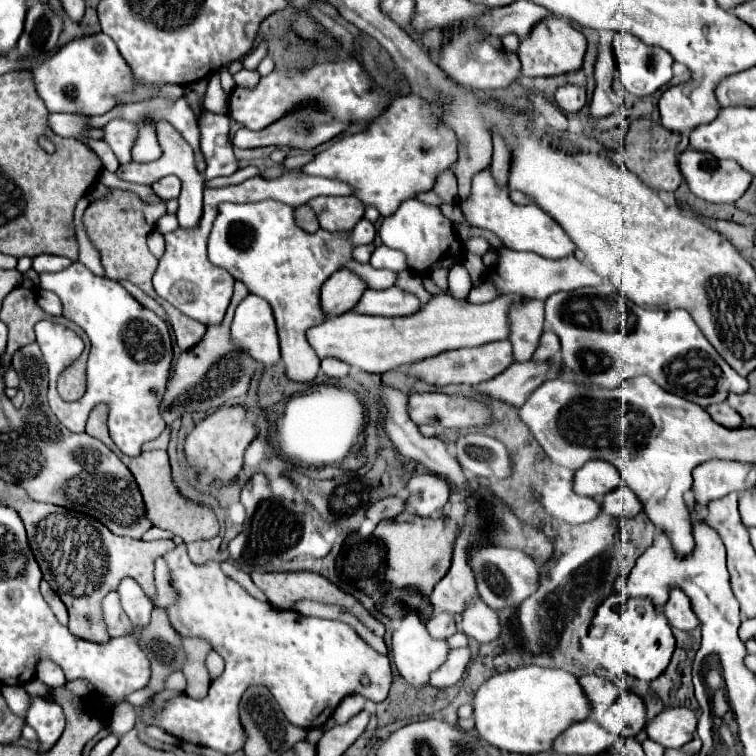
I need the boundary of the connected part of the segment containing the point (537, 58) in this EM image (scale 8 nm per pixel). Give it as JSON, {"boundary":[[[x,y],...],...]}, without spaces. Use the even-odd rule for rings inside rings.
{"boundary":[[[548,17],[540,21],[532,33],[520,41],[518,57],[522,61],[522,75],[524,77],[554,77],[582,69],[582,59],[586,51],[586,39],[580,31],[576,31],[566,19]]]}

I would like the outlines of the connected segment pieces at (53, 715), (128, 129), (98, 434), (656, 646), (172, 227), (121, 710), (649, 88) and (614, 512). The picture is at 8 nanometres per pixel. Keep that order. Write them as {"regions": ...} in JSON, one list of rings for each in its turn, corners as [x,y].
{"regions":[[[[38,695],[30,697],[30,705],[26,711],[26,723],[38,733],[40,751],[48,751],[60,739],[64,725],[66,725],[62,707]]],[[[114,119],[114,121],[106,123],[102,127],[102,131],[104,131],[102,141],[106,141],[110,145],[110,149],[118,157],[118,161],[120,163],[130,163],[130,149],[132,149],[132,143],[136,139],[138,127],[130,121]]],[[[92,411],[92,413],[90,413],[90,419],[88,419],[88,423],[86,423],[86,433],[92,435],[92,437],[96,437],[96,439],[100,439],[100,441],[104,441],[106,447],[114,449],[116,445],[114,445],[114,441],[112,441],[110,435],[108,435],[106,417],[108,417],[108,411]]],[[[612,595],[608,601],[604,601],[596,609],[590,631],[580,641],[580,649],[588,659],[592,659],[596,665],[604,667],[614,677],[630,675],[630,677],[636,677],[642,681],[654,681],[656,677],[662,675],[662,671],[670,663],[672,651],[674,651],[674,635],[670,631],[668,619],[664,619],[664,615],[658,615],[654,605],[648,603],[648,599],[626,599],[624,603],[614,603],[614,595]]],[[[164,215],[156,221],[156,231],[166,235],[166,233],[172,233],[178,229],[178,223],[176,223],[176,215]]],[[[120,703],[118,707],[114,707],[112,711],[112,731],[122,737],[124,733],[128,733],[130,729],[134,729],[136,723],[136,713],[134,713],[134,705],[128,703]]],[[[614,33],[614,57],[626,91],[636,97],[652,95],[672,79],[672,57],[660,47],[648,47],[640,43],[640,39],[630,33]]],[[[622,483],[616,491],[610,491],[602,497],[602,513],[612,517],[634,517],[642,511],[640,499],[630,491],[626,483]]]]}

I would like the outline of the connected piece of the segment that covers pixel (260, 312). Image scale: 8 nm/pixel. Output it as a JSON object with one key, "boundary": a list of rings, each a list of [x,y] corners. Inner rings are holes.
{"boundary":[[[248,295],[238,307],[230,327],[230,341],[238,351],[250,355],[264,369],[280,361],[276,323],[266,299]]]}

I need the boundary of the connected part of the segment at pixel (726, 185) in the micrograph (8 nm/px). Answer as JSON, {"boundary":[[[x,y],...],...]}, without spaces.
{"boundary":[[[690,149],[680,153],[678,167],[680,167],[684,181],[688,183],[688,189],[696,197],[700,197],[708,203],[734,203],[748,189],[748,183],[752,181],[752,175],[748,175],[744,169],[740,169],[738,163],[712,159],[712,155],[708,155],[708,153],[690,151]]]}

